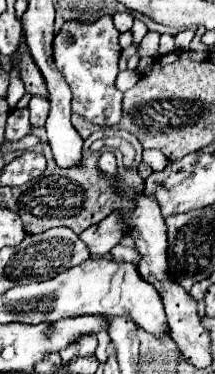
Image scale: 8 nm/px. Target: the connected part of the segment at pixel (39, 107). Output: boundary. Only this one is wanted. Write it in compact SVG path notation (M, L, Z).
M33 95L29 101L29 109L31 109L31 125L45 127L45 121L49 117L49 99Z

